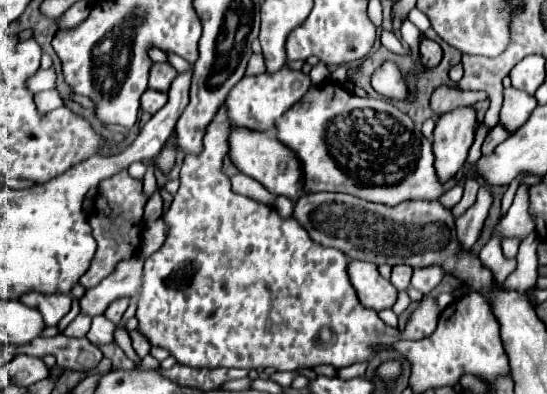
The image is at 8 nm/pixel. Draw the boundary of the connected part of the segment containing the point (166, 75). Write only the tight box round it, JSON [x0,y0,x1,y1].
[149,62,177,92]

